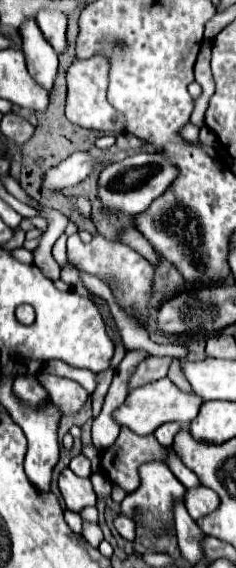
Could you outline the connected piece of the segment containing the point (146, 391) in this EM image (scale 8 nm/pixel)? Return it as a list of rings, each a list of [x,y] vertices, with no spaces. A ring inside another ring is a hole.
[[[164,377],[164,379],[158,379],[158,381],[146,383],[142,387],[130,389],[126,401],[114,411],[114,421],[120,427],[128,427],[136,435],[150,435],[160,425],[164,425],[168,421],[176,421],[182,427],[188,427],[190,421],[192,421],[192,417],[196,417],[200,405],[202,405],[202,399],[194,397],[194,393],[192,395],[182,393],[168,377]]]

